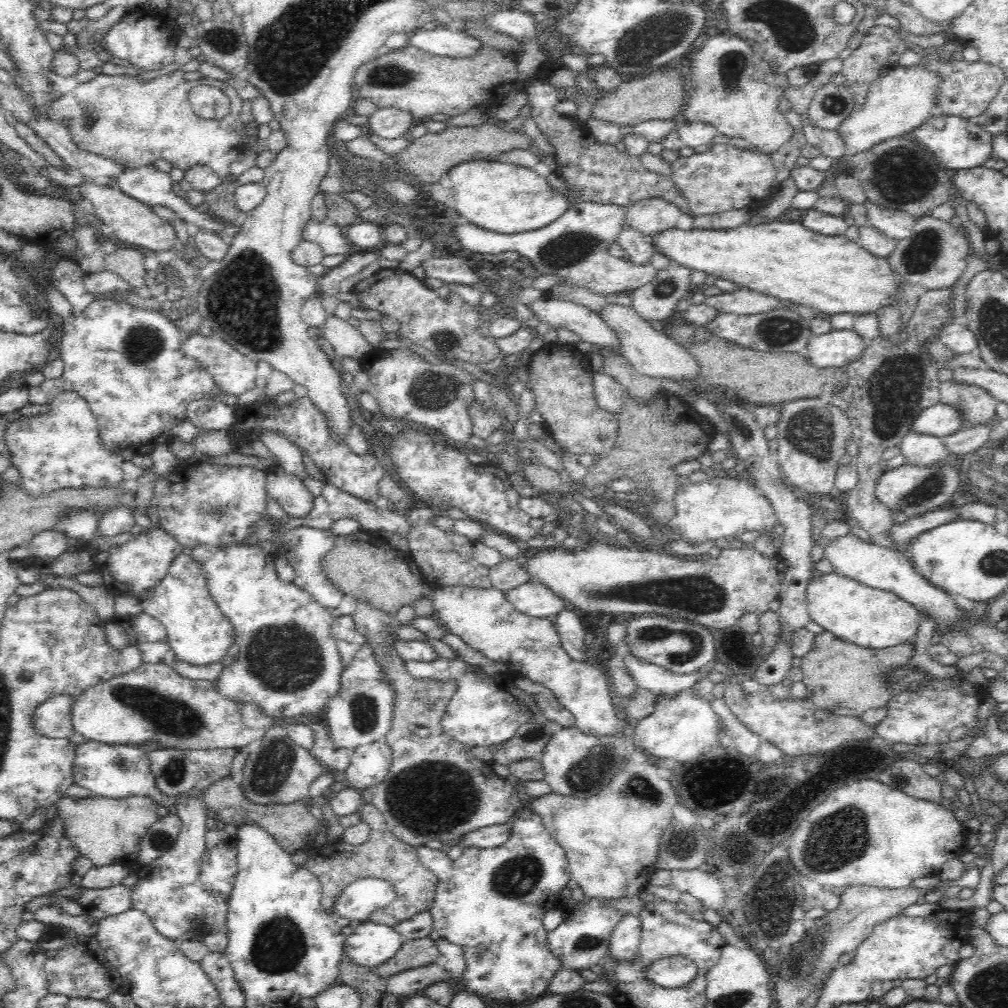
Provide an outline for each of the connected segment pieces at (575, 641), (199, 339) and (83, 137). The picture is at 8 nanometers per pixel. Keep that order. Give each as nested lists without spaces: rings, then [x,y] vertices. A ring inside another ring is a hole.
[[[560,609],[552,619],[559,641],[564,650],[578,661],[588,661],[590,658],[584,654],[584,627],[580,623],[580,617],[572,610]]]
[[[195,331],[183,342],[181,349],[186,358],[193,360],[213,378],[216,387],[220,389],[224,397],[232,396],[238,399],[246,392],[255,389],[257,361],[230,346],[230,343],[224,341],[222,337],[218,337],[214,333],[206,336]]]
[[[178,69],[153,81],[146,82],[139,81],[136,76],[98,74],[94,79],[80,83],[64,95],[60,95],[58,98],[50,98],[45,116],[48,120],[68,128],[70,138],[78,148],[90,154],[101,156],[106,160],[117,162],[121,168],[138,168],[145,164],[153,164],[158,158],[164,158],[172,166],[184,171],[191,166],[209,166],[216,173],[216,176],[224,179],[230,174],[230,164],[244,148],[241,145],[241,136],[245,124],[239,117],[243,100],[233,86],[226,86],[223,82],[208,77],[185,81],[183,74],[184,72]],[[200,84],[220,88],[228,97],[229,109],[222,118],[204,120],[194,114],[188,102],[188,93],[191,88]]]

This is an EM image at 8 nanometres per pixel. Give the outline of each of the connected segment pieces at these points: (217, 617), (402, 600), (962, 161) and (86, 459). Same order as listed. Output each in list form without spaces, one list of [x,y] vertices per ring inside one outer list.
[[[191,555],[174,558],[166,578],[139,599],[143,612],[159,620],[166,629],[165,640],[179,661],[194,666],[220,662],[234,643],[234,629],[229,618],[218,608],[207,589],[205,574]]]
[[[362,534],[356,536],[338,537],[333,550],[324,558],[324,569],[330,577],[333,585],[340,589],[346,596],[354,596],[359,602],[365,602],[374,610],[395,616],[405,606],[412,606],[416,600],[425,597],[430,585],[421,575],[412,574],[409,569],[409,561],[402,558],[400,554],[386,544],[374,546],[372,542],[382,544],[382,538],[376,538],[370,534],[368,540],[360,540]]]
[[[936,115],[928,117],[910,134],[934,156],[936,162],[943,168],[974,168],[982,166],[991,156],[993,137],[976,125],[973,120],[955,116]]]
[[[66,390],[60,392],[44,414],[20,418],[18,422],[10,422],[6,426],[5,445],[10,452],[12,467],[18,471],[17,486],[32,498],[41,498],[52,494],[55,490],[66,488],[106,488],[126,482],[123,478],[124,458],[121,452],[108,447],[101,438],[100,430],[88,402],[77,392]]]

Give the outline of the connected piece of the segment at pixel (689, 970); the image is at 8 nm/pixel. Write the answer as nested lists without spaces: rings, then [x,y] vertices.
[[[670,958],[668,961],[656,963],[646,975],[660,987],[681,987],[688,984],[697,973],[697,966],[693,961],[684,958]]]

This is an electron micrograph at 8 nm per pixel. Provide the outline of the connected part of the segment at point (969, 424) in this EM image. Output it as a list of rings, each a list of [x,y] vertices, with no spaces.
[[[953,379],[940,383],[939,404],[954,407],[954,409],[962,412],[960,414],[960,419],[962,419],[961,429],[972,429],[981,425],[990,427],[997,420],[997,401],[990,394],[976,386],[958,384]]]

